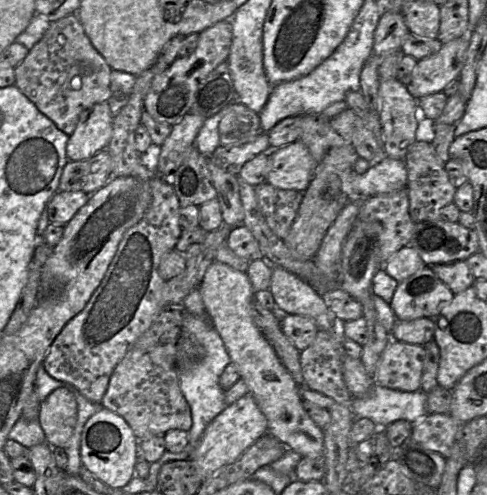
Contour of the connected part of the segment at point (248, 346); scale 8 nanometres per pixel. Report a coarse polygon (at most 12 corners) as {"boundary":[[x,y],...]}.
{"boundary":[[213,261],[207,319],[267,419],[301,457],[324,432],[252,317],[246,272]]}

